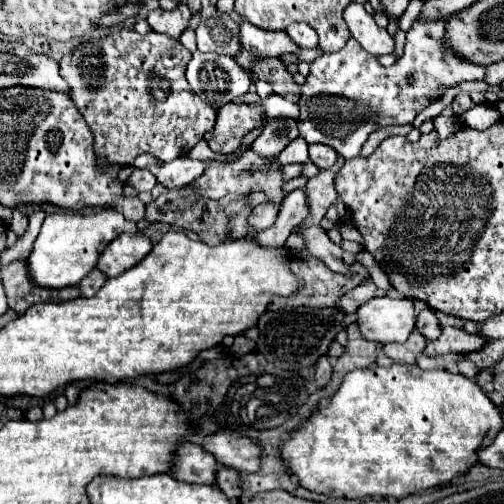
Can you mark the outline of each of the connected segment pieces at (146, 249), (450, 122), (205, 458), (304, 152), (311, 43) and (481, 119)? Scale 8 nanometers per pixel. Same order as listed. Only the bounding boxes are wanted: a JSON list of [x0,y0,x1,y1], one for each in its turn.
[[98,233,152,277],[434,115,462,139],[172,443,218,485],[278,137,308,165],[286,23,318,49],[462,105,500,131]]

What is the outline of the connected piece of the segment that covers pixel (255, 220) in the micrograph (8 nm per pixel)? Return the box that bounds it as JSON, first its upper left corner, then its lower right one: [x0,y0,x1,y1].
[248,203,278,231]

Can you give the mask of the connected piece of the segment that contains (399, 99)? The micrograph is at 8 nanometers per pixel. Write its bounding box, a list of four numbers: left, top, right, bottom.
[300,19,486,159]

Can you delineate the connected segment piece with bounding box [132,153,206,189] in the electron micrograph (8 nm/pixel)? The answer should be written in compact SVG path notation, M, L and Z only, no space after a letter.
M140 155L132 163L134 169L148 169L158 183L162 183L166 189L180 189L192 181L196 181L202 173L206 163L204 161L194 161L190 157L180 157L174 159L172 163L160 163L154 155Z

